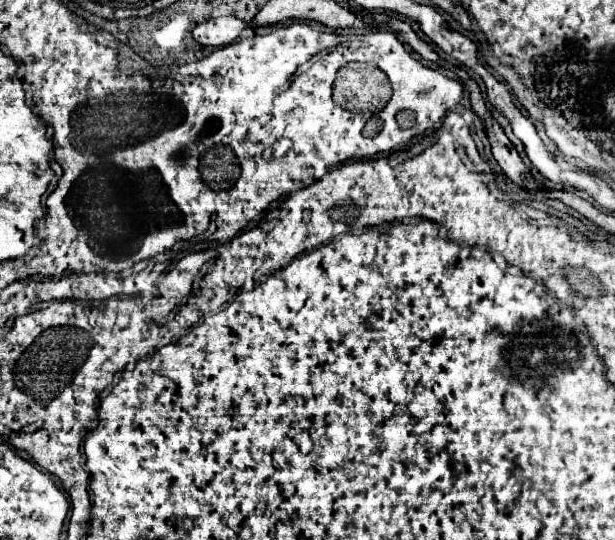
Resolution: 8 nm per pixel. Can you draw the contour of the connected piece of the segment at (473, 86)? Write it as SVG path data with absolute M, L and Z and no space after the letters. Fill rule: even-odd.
M469 79L467 85L469 85L469 93L471 93L471 107L473 107L473 111L479 115L479 119L487 125L487 121L489 121L489 111L487 111L487 107L485 107L485 101L483 101L483 97L481 97L481 91L479 91L477 83L475 83L473 79Z

